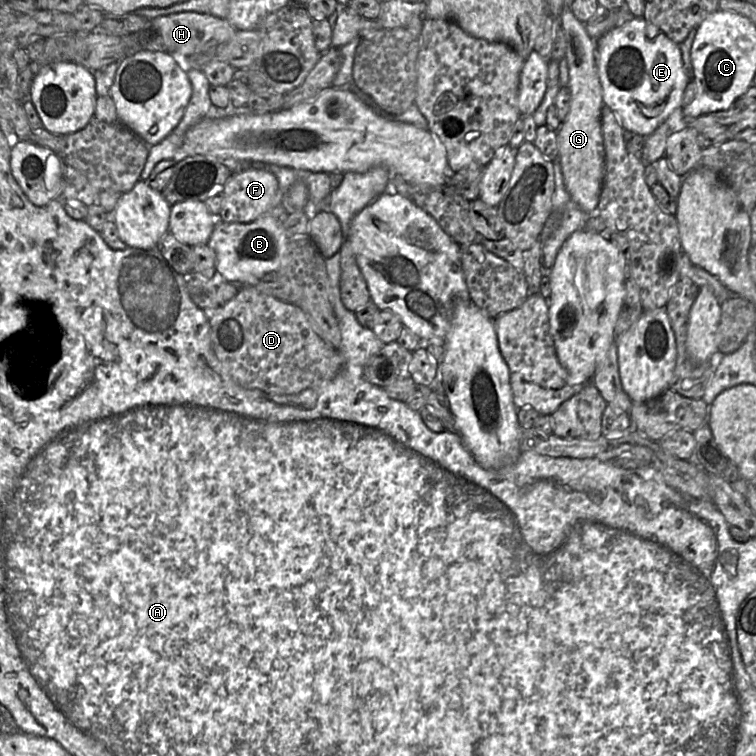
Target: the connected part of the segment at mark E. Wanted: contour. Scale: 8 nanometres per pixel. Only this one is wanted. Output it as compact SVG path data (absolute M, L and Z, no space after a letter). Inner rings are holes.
M633 17L616 26L597 40L596 65L602 86L602 98L619 118L625 130L649 136L677 108L689 82L684 69L680 44L659 30L653 39L647 37L648 22Z

